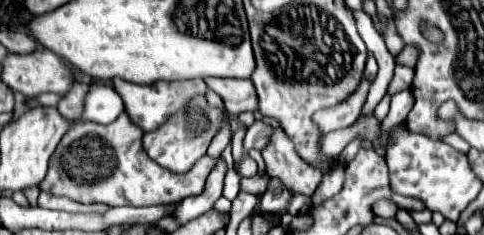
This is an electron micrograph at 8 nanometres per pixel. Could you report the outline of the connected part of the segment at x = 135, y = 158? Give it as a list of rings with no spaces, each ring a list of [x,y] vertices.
[[[120,114],[112,124],[102,126],[96,122],[74,122],[62,136],[46,178],[38,186],[42,192],[66,196],[84,204],[104,202],[110,206],[118,204],[160,204],[162,188],[178,188],[178,202],[196,196],[204,190],[204,182],[214,168],[216,160],[202,156],[186,174],[174,174],[152,162],[142,148],[142,130],[132,124],[128,114]]]

